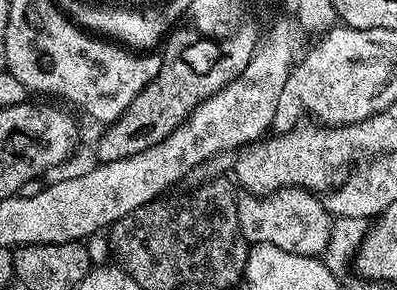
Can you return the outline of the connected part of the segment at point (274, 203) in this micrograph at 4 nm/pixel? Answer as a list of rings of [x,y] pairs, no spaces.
[[[282,186],[277,193],[268,196],[258,196],[248,192],[242,193],[237,200],[237,211],[239,212],[239,228],[246,242],[250,244],[256,242],[273,244],[285,252],[297,253],[299,256],[307,257],[324,255],[334,223],[329,211],[325,209],[324,201],[316,193],[302,190],[297,186]]]

